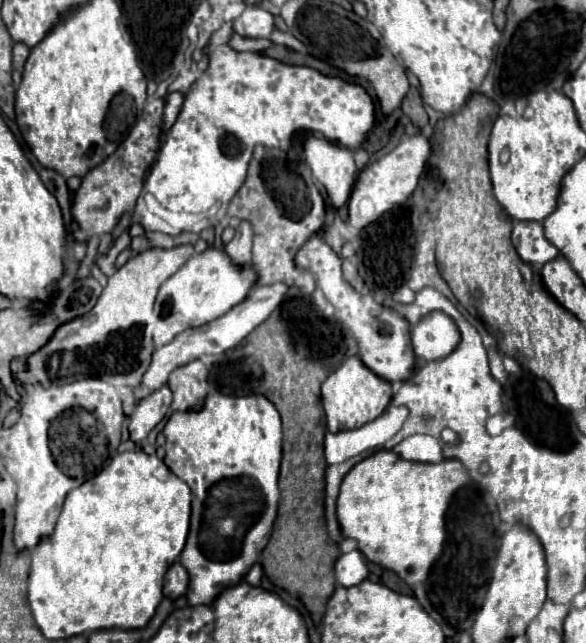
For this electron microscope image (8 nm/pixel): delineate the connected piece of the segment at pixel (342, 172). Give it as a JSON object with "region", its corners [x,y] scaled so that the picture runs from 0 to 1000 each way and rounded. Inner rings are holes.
{"region":[[[524,213],[517,216],[517,244],[534,275],[555,291],[565,322],[589,319],[609,275],[602,235],[551,213]]]}

